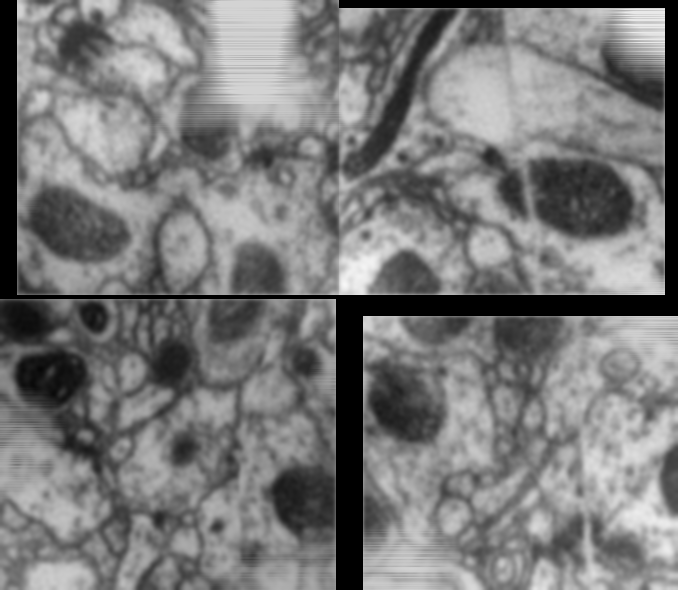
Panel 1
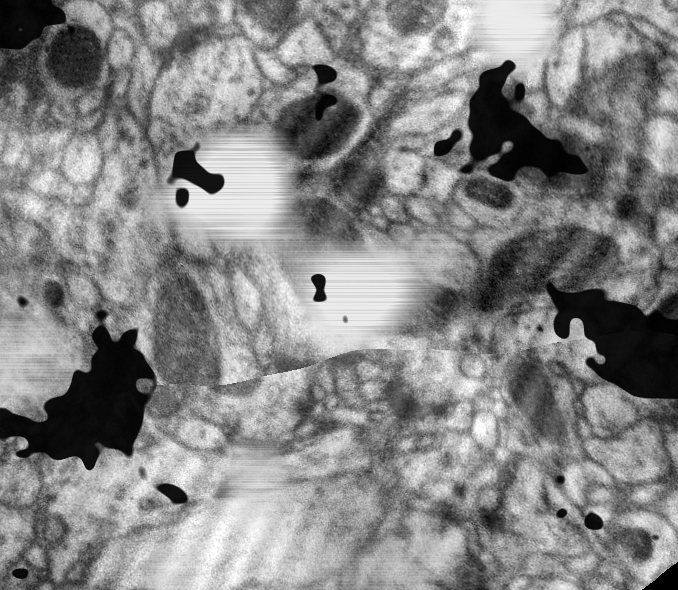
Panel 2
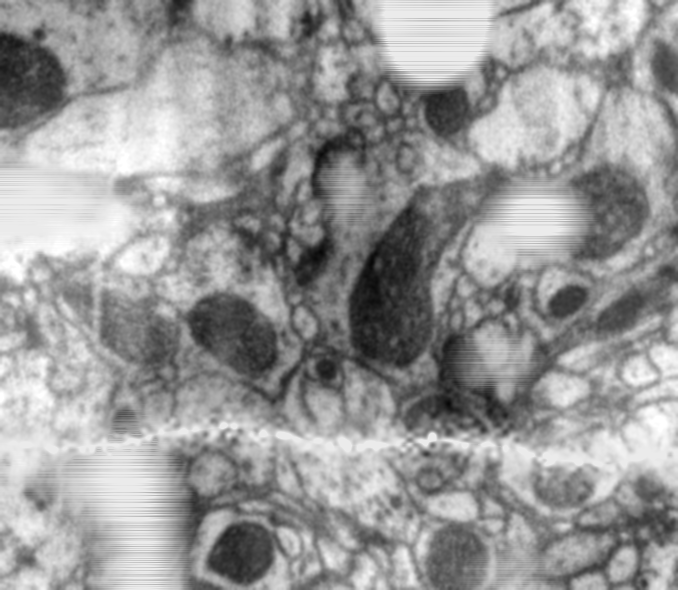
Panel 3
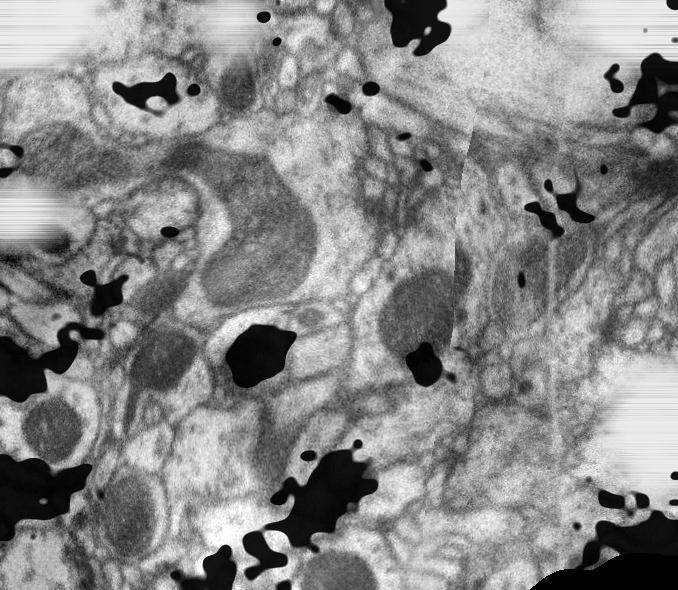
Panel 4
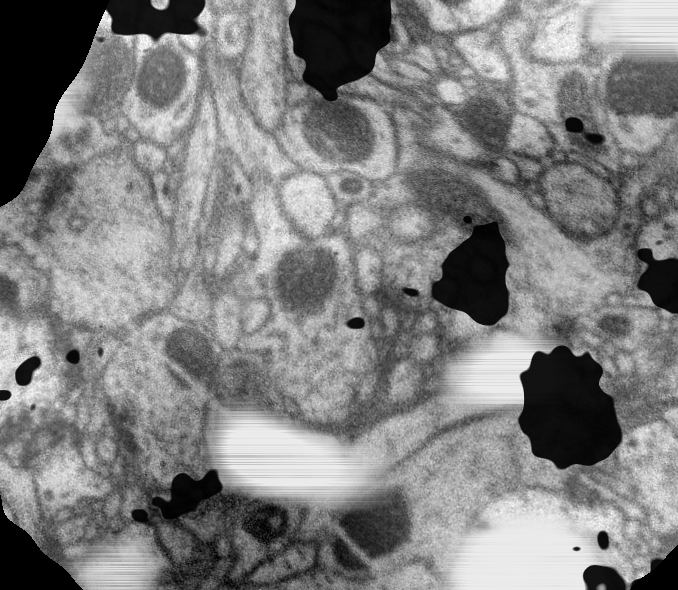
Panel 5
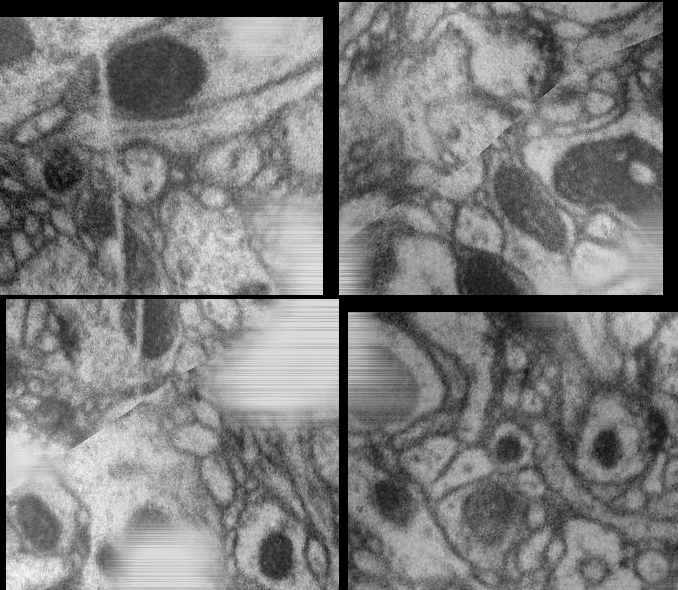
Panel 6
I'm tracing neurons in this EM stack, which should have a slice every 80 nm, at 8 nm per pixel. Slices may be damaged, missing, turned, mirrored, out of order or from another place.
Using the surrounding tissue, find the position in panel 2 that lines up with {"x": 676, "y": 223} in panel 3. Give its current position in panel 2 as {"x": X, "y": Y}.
{"x": 640, "y": 227}

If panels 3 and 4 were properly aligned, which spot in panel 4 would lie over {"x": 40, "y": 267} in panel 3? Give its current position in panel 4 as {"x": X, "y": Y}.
{"x": 602, "y": 235}

